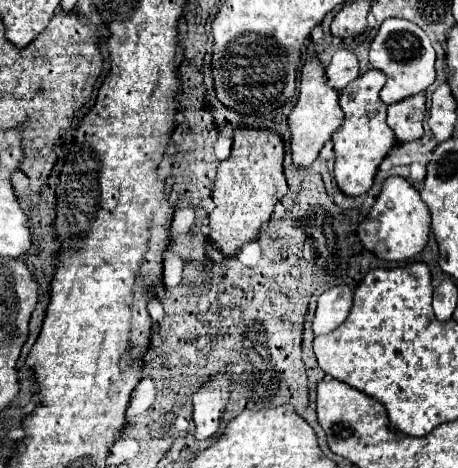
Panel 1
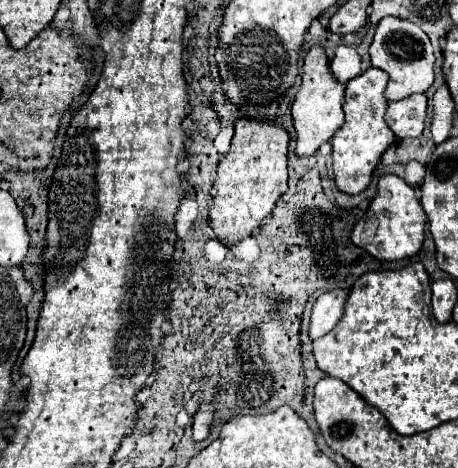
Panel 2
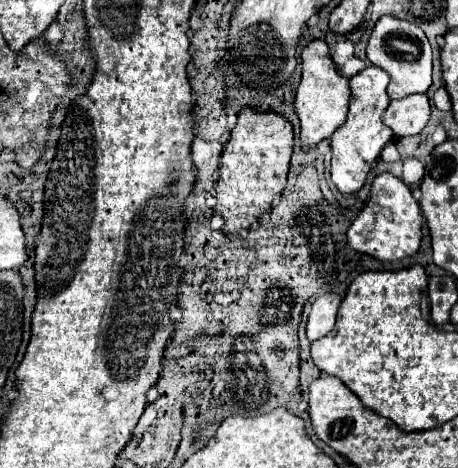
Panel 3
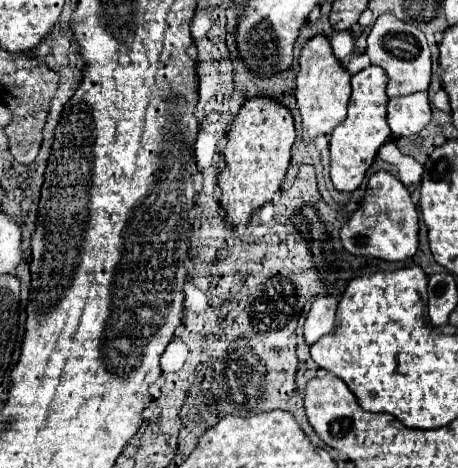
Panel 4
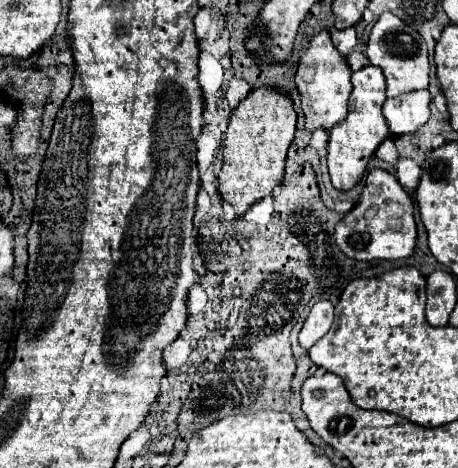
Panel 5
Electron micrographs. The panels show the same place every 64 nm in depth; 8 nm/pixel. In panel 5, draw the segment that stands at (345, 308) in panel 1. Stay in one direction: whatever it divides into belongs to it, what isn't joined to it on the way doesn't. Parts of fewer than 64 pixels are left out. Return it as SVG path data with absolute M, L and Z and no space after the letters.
M328 300L316 302L300 330L298 336L300 346L304 350L310 350L332 328L332 322L334 322L334 306Z

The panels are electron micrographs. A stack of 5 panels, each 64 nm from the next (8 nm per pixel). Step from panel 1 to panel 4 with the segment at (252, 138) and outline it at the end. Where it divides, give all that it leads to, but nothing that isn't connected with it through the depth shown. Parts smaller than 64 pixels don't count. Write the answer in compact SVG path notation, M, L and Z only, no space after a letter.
M254 96L240 106L240 112L230 124L228 144L224 148L226 168L218 174L218 186L222 190L220 204L234 226L240 222L246 224L256 208L272 200L290 164L294 136L294 118L284 104L272 98Z

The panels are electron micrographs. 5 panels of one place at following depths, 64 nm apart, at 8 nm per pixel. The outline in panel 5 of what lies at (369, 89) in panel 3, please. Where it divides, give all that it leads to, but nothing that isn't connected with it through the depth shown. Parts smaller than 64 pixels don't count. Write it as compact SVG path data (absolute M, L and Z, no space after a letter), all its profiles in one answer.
M370 64L352 72L352 86L354 90L350 94L348 116L346 120L342 120L342 124L336 124L330 130L328 140L328 170L332 184L338 190L350 190L356 186L376 148L390 136L390 128L382 116L382 104L386 100L386 80L380 68Z

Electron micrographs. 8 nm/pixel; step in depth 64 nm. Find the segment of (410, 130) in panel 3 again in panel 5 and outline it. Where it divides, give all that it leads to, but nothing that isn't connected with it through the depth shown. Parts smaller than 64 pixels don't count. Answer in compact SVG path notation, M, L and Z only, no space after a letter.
M414 90L388 98L382 106L382 114L394 136L416 132L430 118L430 92Z

